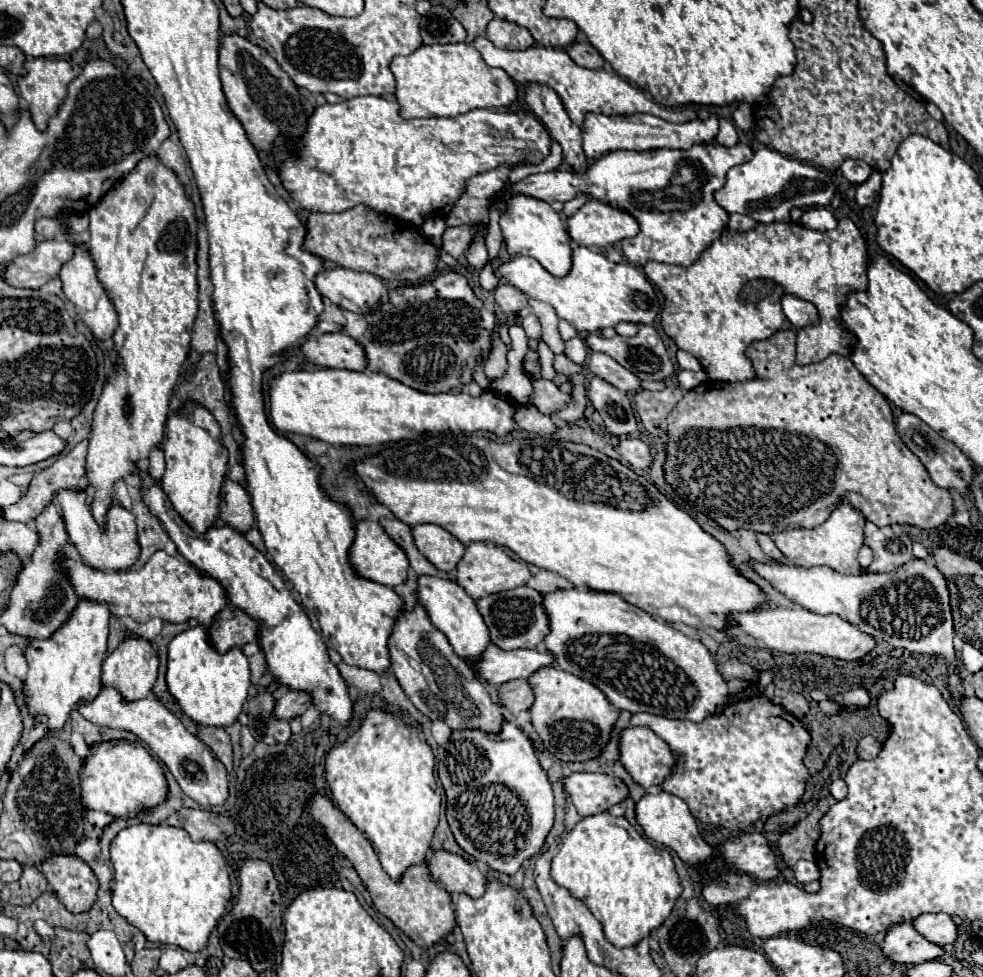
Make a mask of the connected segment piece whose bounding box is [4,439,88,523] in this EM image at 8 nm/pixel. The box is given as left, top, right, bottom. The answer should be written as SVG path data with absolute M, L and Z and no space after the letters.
M88 439L80 441L68 455L56 459L56 463L52 463L48 469L36 473L26 495L18 503L4 507L6 519L28 523L36 519L36 515L52 501L52 495L58 489L80 485L86 475L86 451Z

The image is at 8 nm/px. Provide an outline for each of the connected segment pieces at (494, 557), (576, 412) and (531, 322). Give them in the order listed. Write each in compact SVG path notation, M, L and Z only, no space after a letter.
M486 541L468 543L466 545L466 555L460 559L458 569L456 569L456 581L460 581L464 591L474 601L482 599L486 595L492 595L492 593L500 593L500 591L506 591L506 589L514 589L514 587L526 585L528 579L530 579L530 571L528 571L528 563L526 561L514 559L500 545L486 543Z
M574 375L568 377L574 383L574 391L572 391L572 401L554 413L556 419L562 419L566 423L576 423L578 419L584 417L584 409L586 409L586 389L584 389L584 375Z
M528 313L524 317L524 321L522 321L522 327L524 327L524 331L526 331L528 337L540 337L540 321L538 321L536 315Z

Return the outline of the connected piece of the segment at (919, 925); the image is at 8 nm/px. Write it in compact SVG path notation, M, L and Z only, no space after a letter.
M924 913L914 919L914 929L936 945L954 943L958 937L958 927L946 913Z

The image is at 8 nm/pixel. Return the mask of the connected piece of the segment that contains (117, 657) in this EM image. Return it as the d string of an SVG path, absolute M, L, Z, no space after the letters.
M128 635L106 659L102 665L102 685L110 685L122 693L124 699L136 701L142 697L148 697L154 681L158 677L158 653L152 645L152 641L144 639L142 635Z

